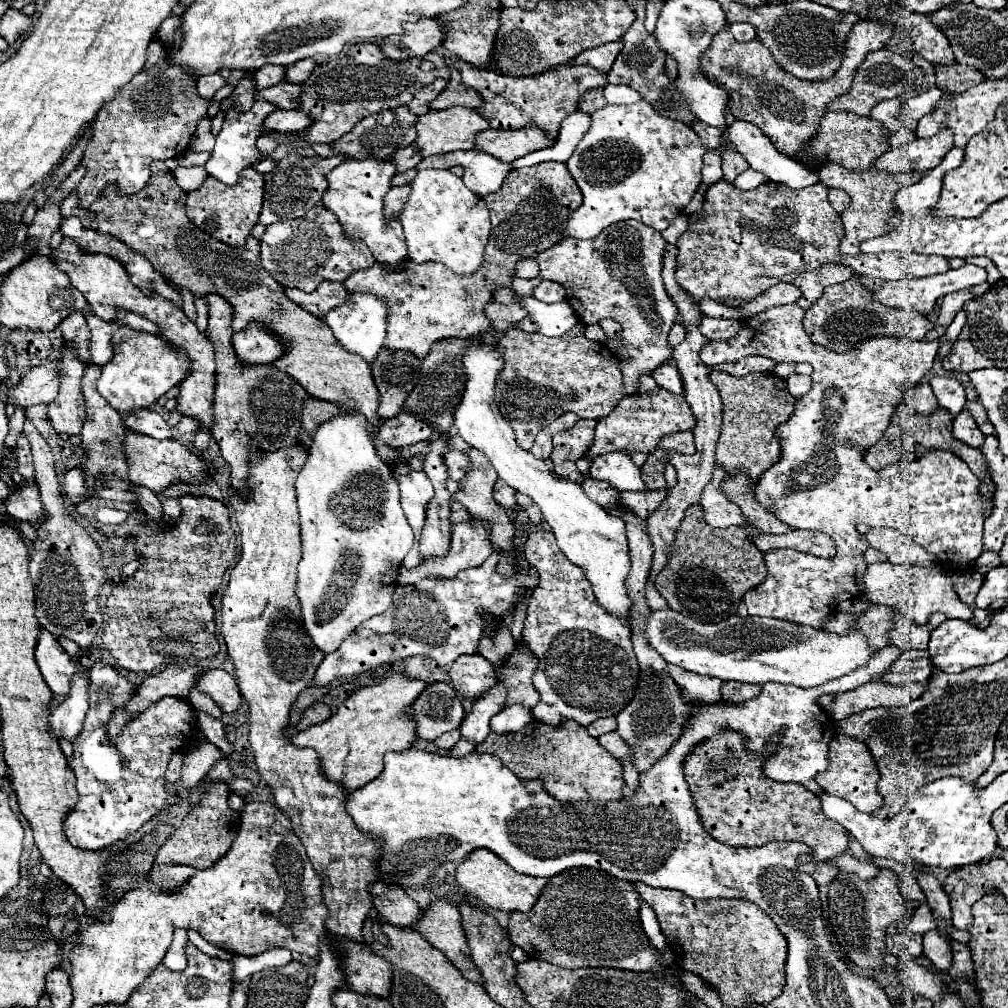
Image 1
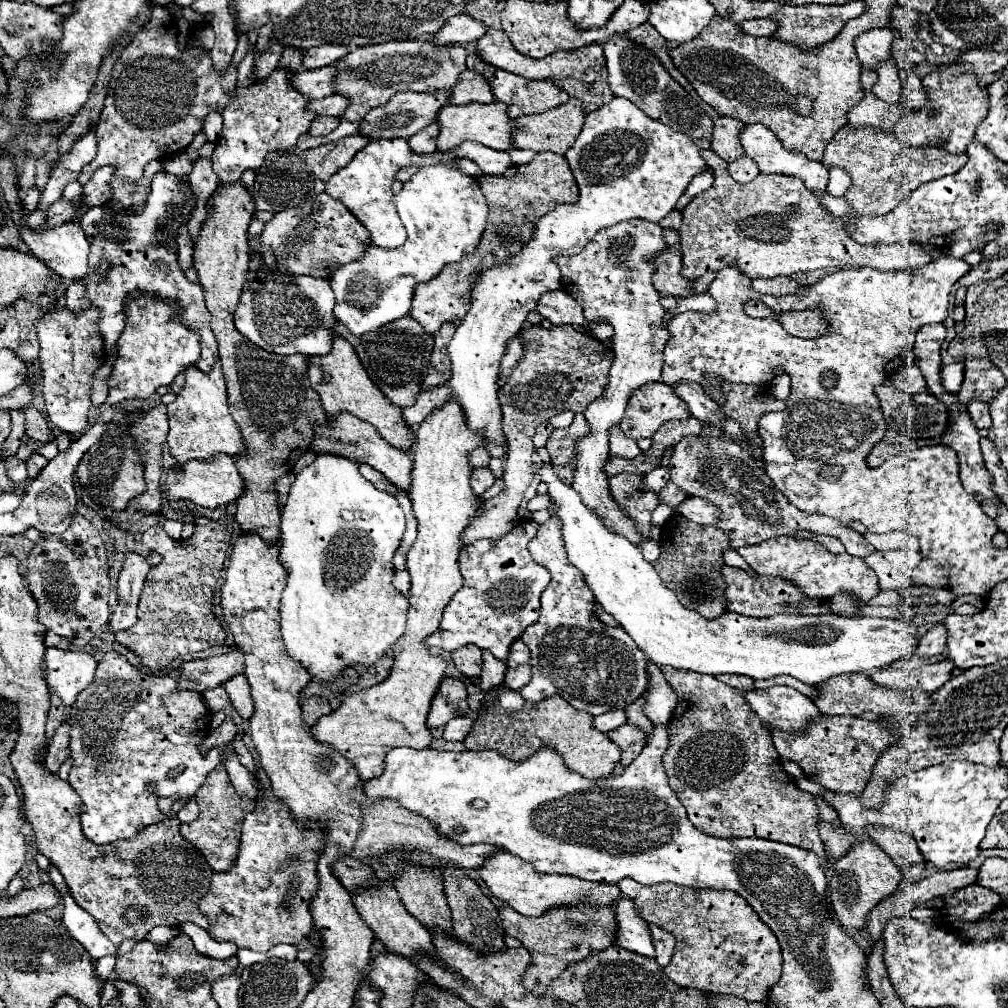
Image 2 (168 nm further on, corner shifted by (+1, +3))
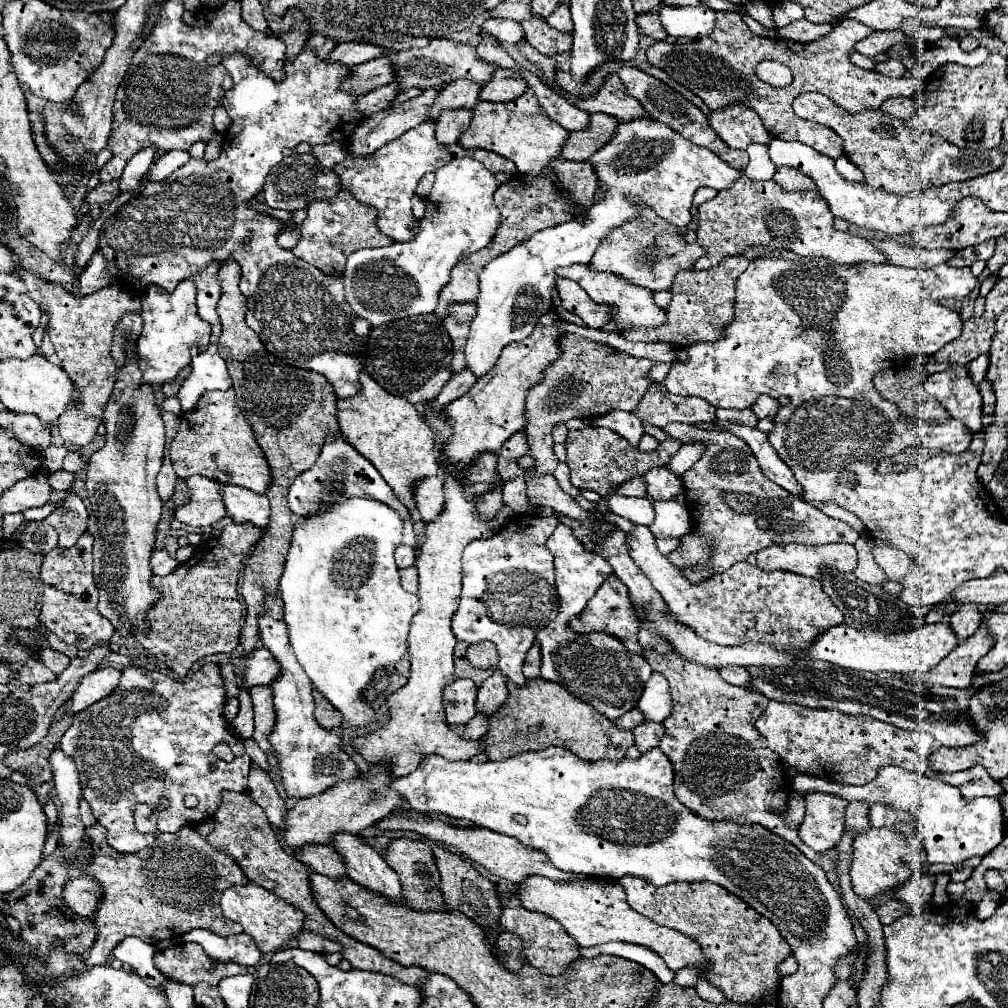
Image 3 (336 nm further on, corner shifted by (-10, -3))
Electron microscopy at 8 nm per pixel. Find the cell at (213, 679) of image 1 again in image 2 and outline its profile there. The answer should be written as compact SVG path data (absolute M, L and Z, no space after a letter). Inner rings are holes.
M237 674L233 678L229 678L227 682L223 682L223 688L227 690L233 708L239 712L241 718L249 720L251 712L253 712L253 704L251 704L251 694L247 688L247 680L243 680L243 674Z

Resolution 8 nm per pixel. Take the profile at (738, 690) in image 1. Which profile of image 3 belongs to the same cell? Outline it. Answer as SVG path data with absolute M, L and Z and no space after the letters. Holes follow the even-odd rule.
M740 666L722 668L722 670L720 670L720 676L722 676L726 682L736 684L736 686L746 686L746 684L750 684L750 674L746 674L746 668L740 668Z

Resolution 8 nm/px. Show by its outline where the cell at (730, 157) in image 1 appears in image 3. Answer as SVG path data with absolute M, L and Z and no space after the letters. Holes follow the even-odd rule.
M734 102L710 112L708 124L730 148L738 150L746 150L756 142L768 144L772 138L758 114L744 102Z

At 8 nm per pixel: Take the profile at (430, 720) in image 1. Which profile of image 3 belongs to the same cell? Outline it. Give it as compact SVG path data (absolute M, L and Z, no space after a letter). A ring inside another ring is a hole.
M454 680L444 688L444 708L450 724L468 724L476 716L476 684L472 680Z

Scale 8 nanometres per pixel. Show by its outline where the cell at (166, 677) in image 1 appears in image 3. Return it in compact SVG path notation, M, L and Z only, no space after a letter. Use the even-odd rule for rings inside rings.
M260 646L254 654L250 654L246 658L246 664L242 658L234 660L236 672L244 674L244 684L246 686L258 686L258 684L270 684L278 674L280 674L280 666L274 660L272 652L264 646Z

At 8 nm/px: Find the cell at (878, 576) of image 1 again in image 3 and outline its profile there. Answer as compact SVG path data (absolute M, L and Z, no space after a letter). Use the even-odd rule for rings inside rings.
M876 546L874 560L886 572L886 578L894 582L898 582L910 566L910 558L906 558L906 554L902 554L900 550L892 550L888 546Z

